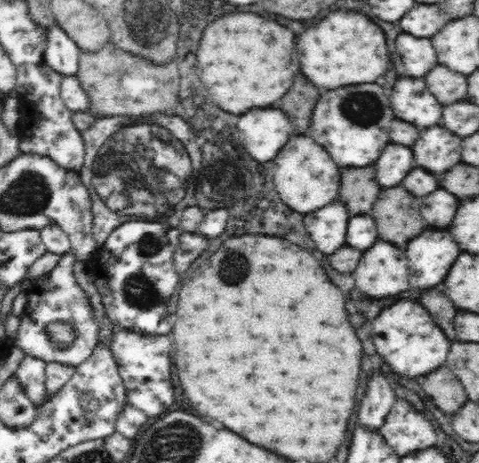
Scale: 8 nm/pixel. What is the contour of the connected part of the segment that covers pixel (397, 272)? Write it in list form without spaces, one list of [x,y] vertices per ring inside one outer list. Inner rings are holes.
[[[377,241],[365,251],[357,269],[353,271],[359,291],[371,297],[389,297],[409,289],[409,261],[403,251],[391,243]]]

